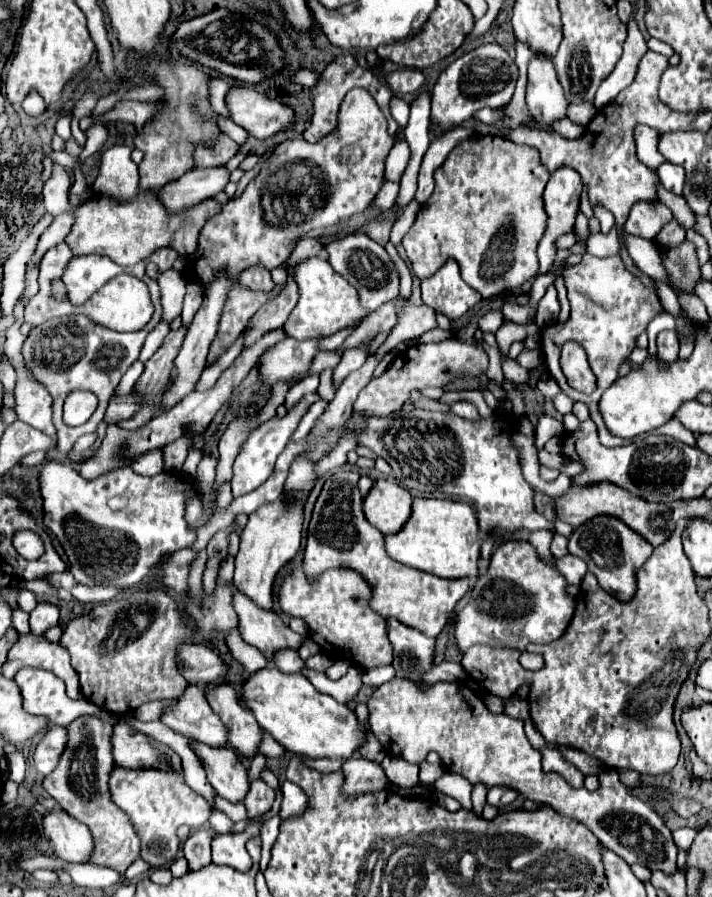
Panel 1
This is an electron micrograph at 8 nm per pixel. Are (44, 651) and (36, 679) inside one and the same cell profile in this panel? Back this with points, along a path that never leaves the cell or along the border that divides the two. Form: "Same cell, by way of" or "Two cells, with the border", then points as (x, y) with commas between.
Two cells, with the border (14, 679), (14, 676), (22, 668), (32, 667), (50, 671), (65, 682), (65, 689), (70, 698), (80, 699), (83, 697)

